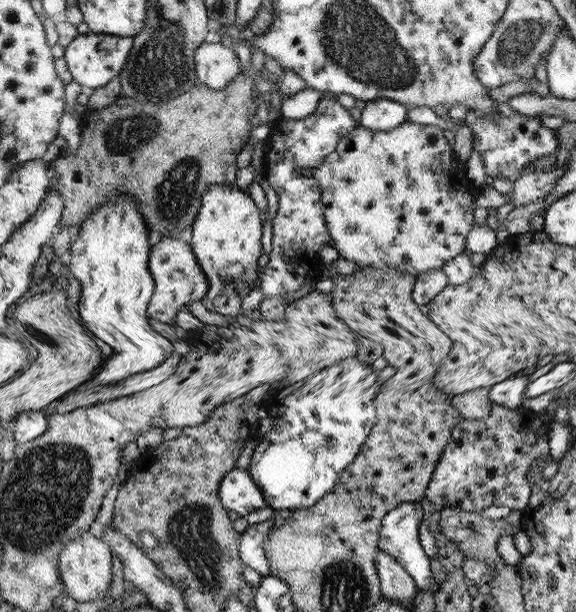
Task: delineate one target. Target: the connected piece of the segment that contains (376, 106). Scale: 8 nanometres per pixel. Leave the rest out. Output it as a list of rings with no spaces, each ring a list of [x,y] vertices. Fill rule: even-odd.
[[[377,98],[366,101],[361,112],[361,126],[376,131],[389,131],[407,120],[408,109],[399,102]]]

